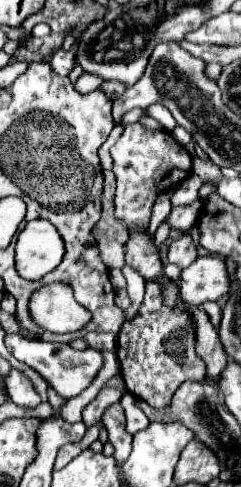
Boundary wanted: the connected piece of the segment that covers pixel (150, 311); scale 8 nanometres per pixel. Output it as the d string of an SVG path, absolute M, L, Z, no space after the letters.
M146 282L144 302L132 322L122 324L116 344L126 390L154 408L166 407L184 381L205 379L206 368L196 354L194 324L182 316L182 308L166 308L162 304L162 286L158 282Z

